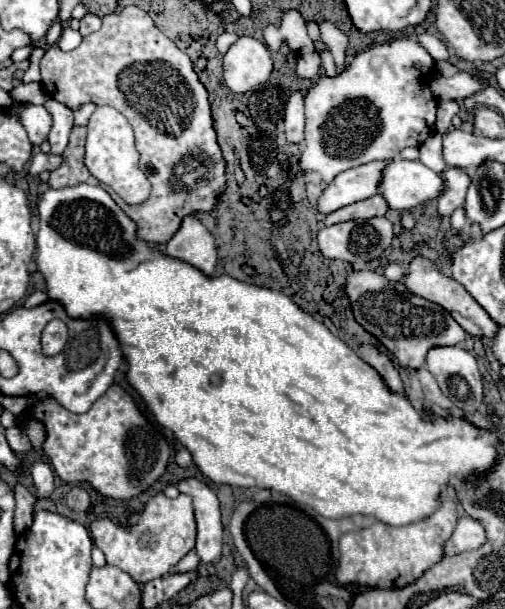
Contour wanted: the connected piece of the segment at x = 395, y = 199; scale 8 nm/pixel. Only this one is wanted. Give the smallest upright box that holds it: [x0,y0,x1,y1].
[377,159,443,211]

